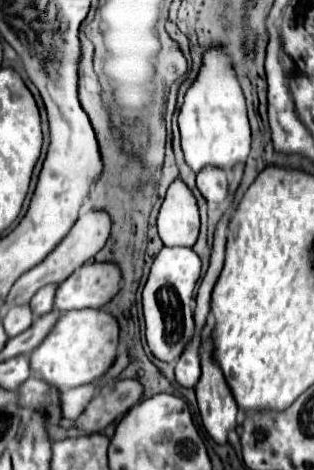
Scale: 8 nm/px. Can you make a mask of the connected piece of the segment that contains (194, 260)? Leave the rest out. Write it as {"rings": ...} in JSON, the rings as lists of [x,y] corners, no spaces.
{"rings":[[[164,247],[152,263],[150,277],[142,293],[142,307],[144,307],[144,319],[146,319],[148,347],[152,355],[160,361],[174,363],[182,355],[184,345],[190,341],[194,333],[190,301],[192,301],[196,283],[200,279],[200,271],[202,271],[200,257],[188,247]]]}

